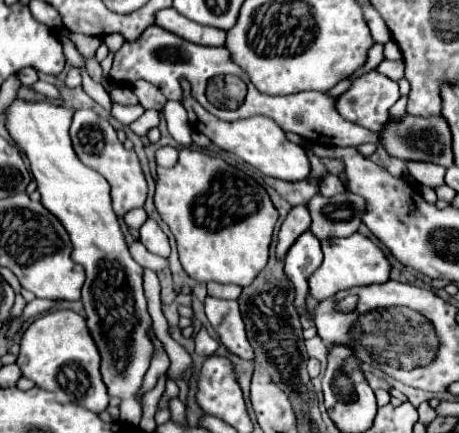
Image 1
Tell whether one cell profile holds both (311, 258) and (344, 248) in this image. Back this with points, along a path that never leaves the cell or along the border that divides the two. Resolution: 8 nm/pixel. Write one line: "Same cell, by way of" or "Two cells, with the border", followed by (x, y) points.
Two cells, with the border (308, 294), (309, 277), (319, 268), (319, 265), (321, 265), (322, 263), (322, 249), (320, 244), (321, 241)

